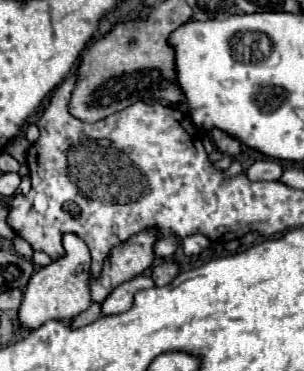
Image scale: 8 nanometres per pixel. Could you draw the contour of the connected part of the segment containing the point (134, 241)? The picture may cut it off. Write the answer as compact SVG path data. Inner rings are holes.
M147 230L115 246L109 252L109 258L105 260L103 272L91 280L93 302L103 302L115 286L133 280L137 274L143 274L143 270L147 270L155 262L153 254L155 242L157 242L157 232Z

